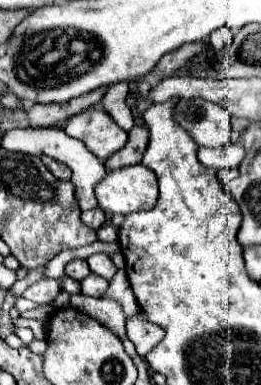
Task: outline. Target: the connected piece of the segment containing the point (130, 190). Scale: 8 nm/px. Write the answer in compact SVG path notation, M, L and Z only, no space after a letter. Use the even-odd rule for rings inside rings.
M142 164L118 168L96 186L96 198L104 212L130 214L148 210L158 200L158 180L152 170Z

